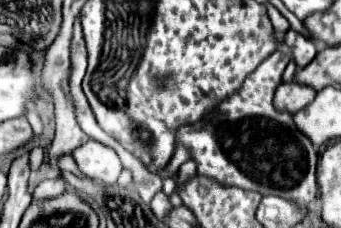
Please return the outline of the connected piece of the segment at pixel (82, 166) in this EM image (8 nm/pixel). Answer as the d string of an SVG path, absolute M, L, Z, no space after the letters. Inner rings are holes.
M86 140L82 146L72 150L70 156L74 158L78 170L92 180L114 184L122 172L118 154L96 140Z

